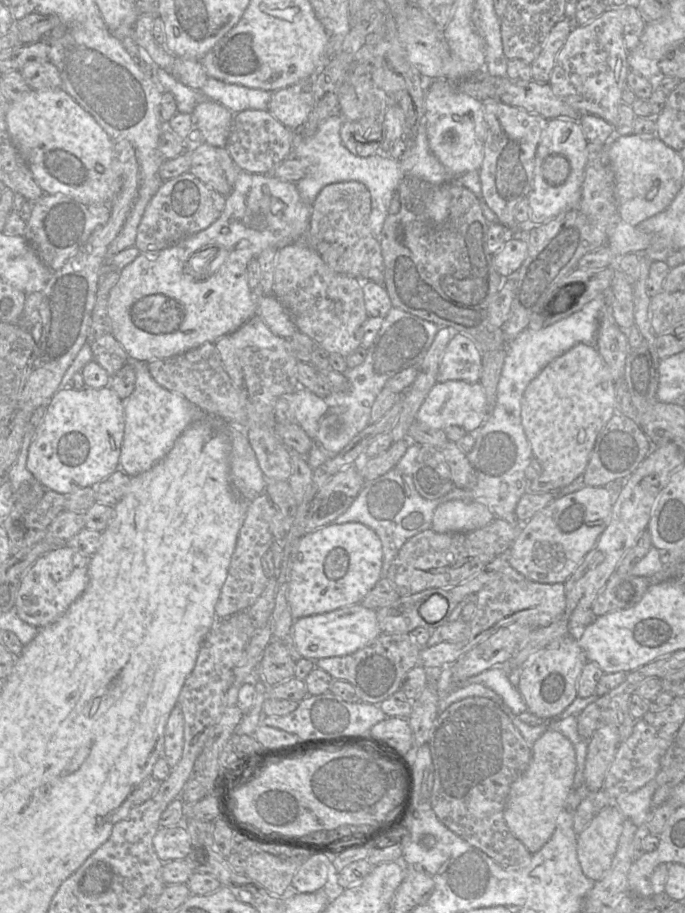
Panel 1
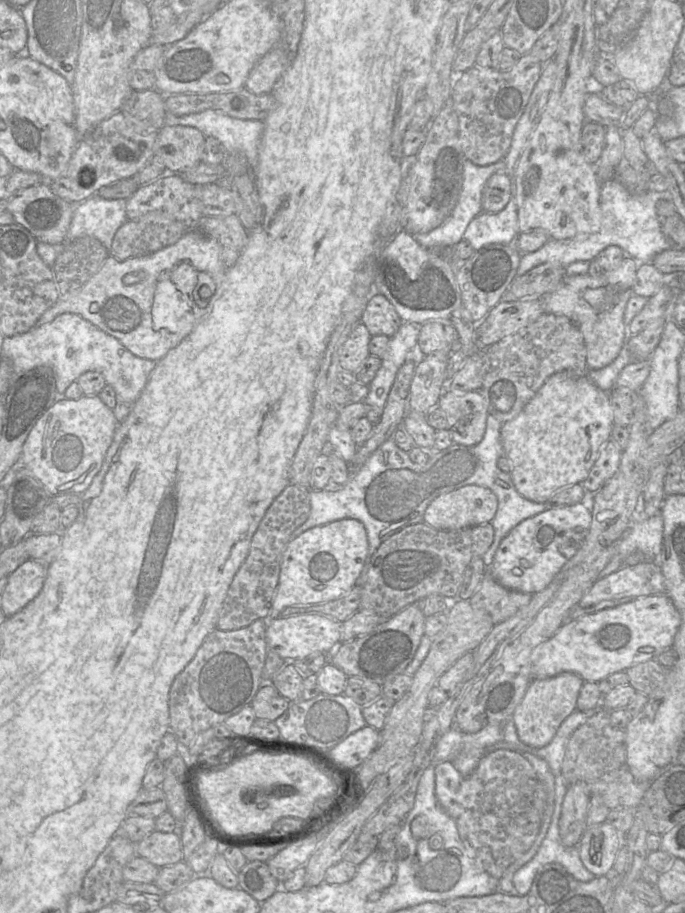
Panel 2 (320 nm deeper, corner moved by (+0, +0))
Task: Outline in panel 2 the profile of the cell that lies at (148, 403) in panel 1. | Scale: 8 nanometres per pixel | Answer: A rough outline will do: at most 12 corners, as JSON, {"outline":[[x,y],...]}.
{"outline":[[74,313],[5,337],[14,375],[51,368],[60,396],[81,374],[116,392],[119,423],[157,362]]}

